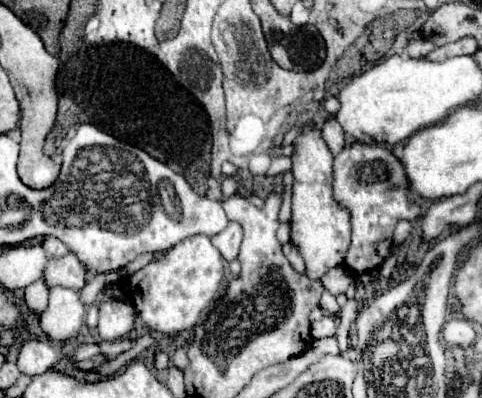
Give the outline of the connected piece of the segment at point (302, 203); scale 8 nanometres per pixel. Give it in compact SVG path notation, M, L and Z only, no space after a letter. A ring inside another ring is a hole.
M312 123L306 125L304 133L298 135L294 139L294 155L292 155L292 173L294 173L294 191L292 191L292 219L290 219L290 241L298 247L304 263L306 263L306 273L310 279L320 279L328 269L336 267L338 263L344 261L346 251L350 247L350 233L352 233L352 225L350 225L350 211L346 207L342 207L336 199L334 199L334 189L332 189L332 181L334 181L334 157L328 151L320 129L316 129Z

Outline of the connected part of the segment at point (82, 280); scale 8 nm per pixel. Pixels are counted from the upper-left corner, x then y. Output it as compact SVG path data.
M68 253L62 259L48 261L46 271L42 275L42 281L48 287L60 285L60 287L70 287L70 289L80 291L86 285L86 271L82 269L82 265L76 259L76 255Z

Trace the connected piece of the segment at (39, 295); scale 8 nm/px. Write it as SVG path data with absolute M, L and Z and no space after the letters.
M36 281L36 283L28 285L24 301L26 301L30 311L42 313L46 309L46 303L48 303L48 289L46 289L46 285L42 281Z

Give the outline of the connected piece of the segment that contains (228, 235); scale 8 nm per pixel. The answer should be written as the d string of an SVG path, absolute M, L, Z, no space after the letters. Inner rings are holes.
M228 223L224 231L212 237L212 245L222 253L226 261L234 261L238 257L240 243L242 243L242 227L238 223Z

